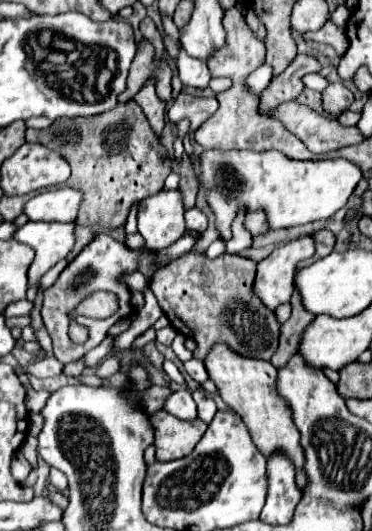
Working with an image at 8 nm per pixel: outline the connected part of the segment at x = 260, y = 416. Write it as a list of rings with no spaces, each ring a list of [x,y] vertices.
[[[216,345],[216,349],[212,349],[212,353],[206,357],[204,363],[210,379],[216,383],[220,391],[220,397],[230,409],[234,409],[242,417],[260,453],[264,457],[272,457],[274,453],[282,451],[296,467],[296,485],[304,493],[308,485],[308,475],[304,471],[304,449],[300,445],[300,433],[294,425],[292,409],[288,407],[288,401],[278,397],[278,389],[276,389],[278,371],[270,365],[270,361],[240,357],[238,353],[232,353],[226,345]]]

